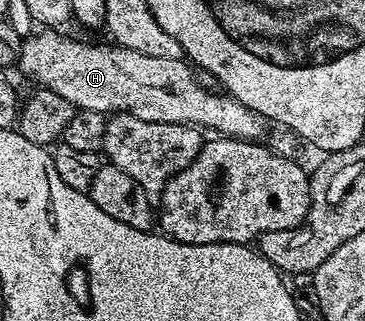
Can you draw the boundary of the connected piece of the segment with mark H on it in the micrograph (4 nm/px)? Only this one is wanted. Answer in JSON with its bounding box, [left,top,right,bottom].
[19,31,267,141]

